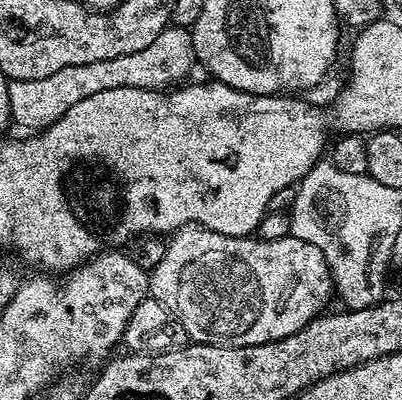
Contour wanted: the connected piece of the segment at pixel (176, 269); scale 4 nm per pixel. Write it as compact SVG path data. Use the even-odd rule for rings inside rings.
M197 224L172 232L163 259L149 273L149 292L186 329L190 342L220 347L246 347L281 340L299 332L325 309L331 293L332 275L321 249L299 238L260 240L231 237Z

